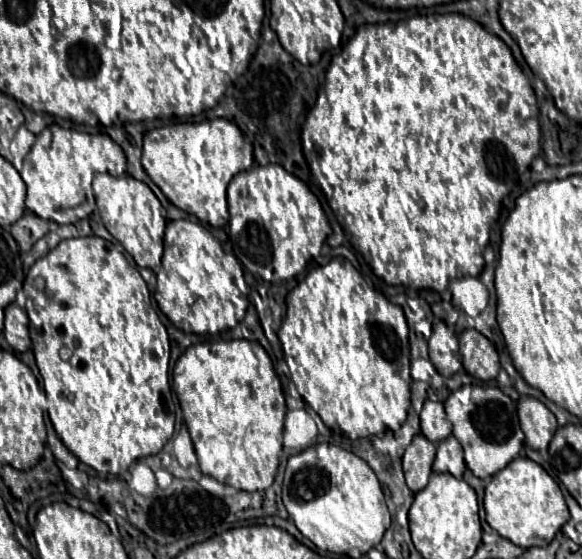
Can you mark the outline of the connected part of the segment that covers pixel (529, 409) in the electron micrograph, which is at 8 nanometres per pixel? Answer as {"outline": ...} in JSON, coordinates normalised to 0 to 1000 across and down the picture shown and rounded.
{"outline":[[[893,708],[890,716],[890,751],[904,776],[904,794],[918,805],[938,805],[959,758],[955,744],[921,712]]]}

